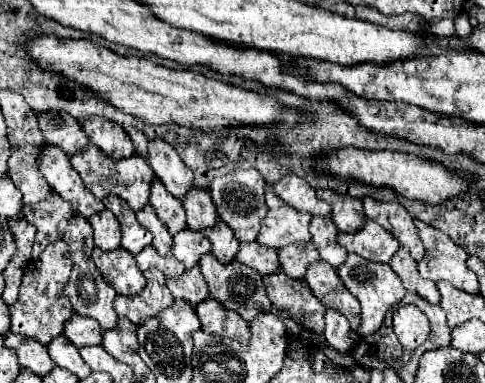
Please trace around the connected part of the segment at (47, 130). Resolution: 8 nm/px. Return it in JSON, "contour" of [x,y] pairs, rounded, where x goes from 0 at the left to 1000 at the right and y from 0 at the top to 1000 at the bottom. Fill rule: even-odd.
{"contour":[[[101,287],[101,292],[85,292],[76,298],[80,308],[80,339],[89,345],[93,371],[122,381],[126,392],[134,392],[142,407],[171,397],[171,386],[179,381],[179,350],[171,350],[167,324],[130,287]]]}

